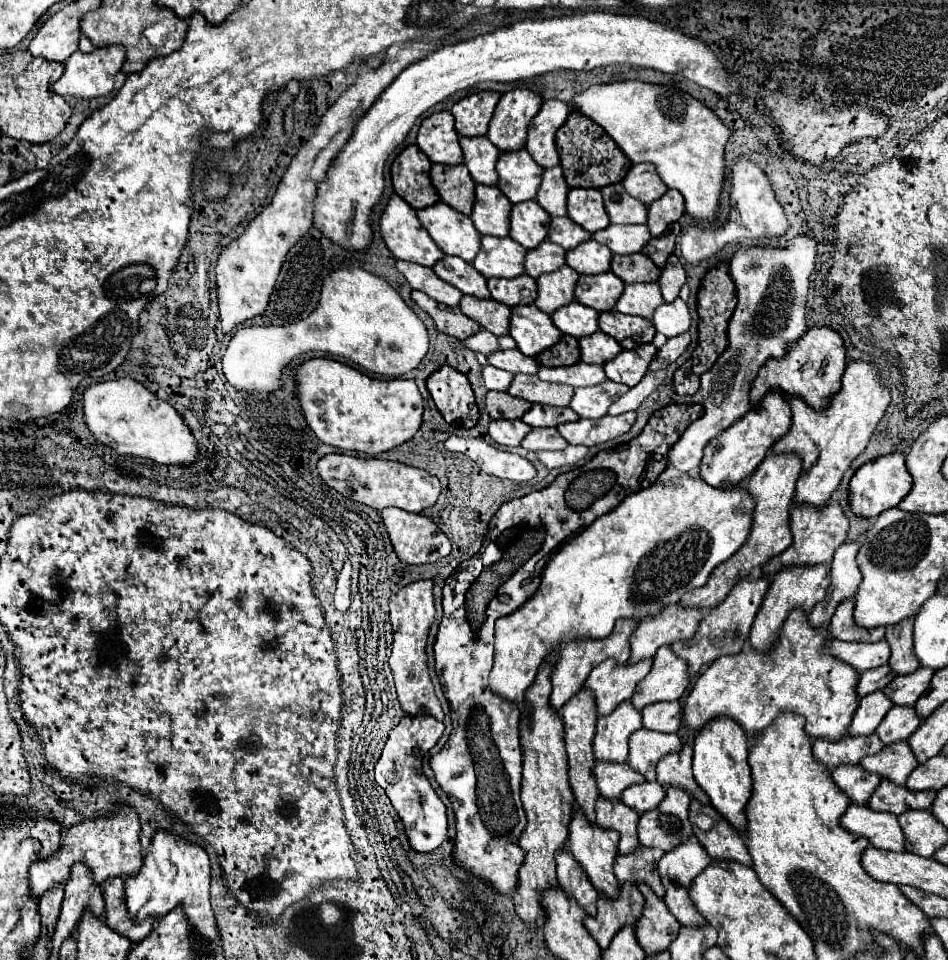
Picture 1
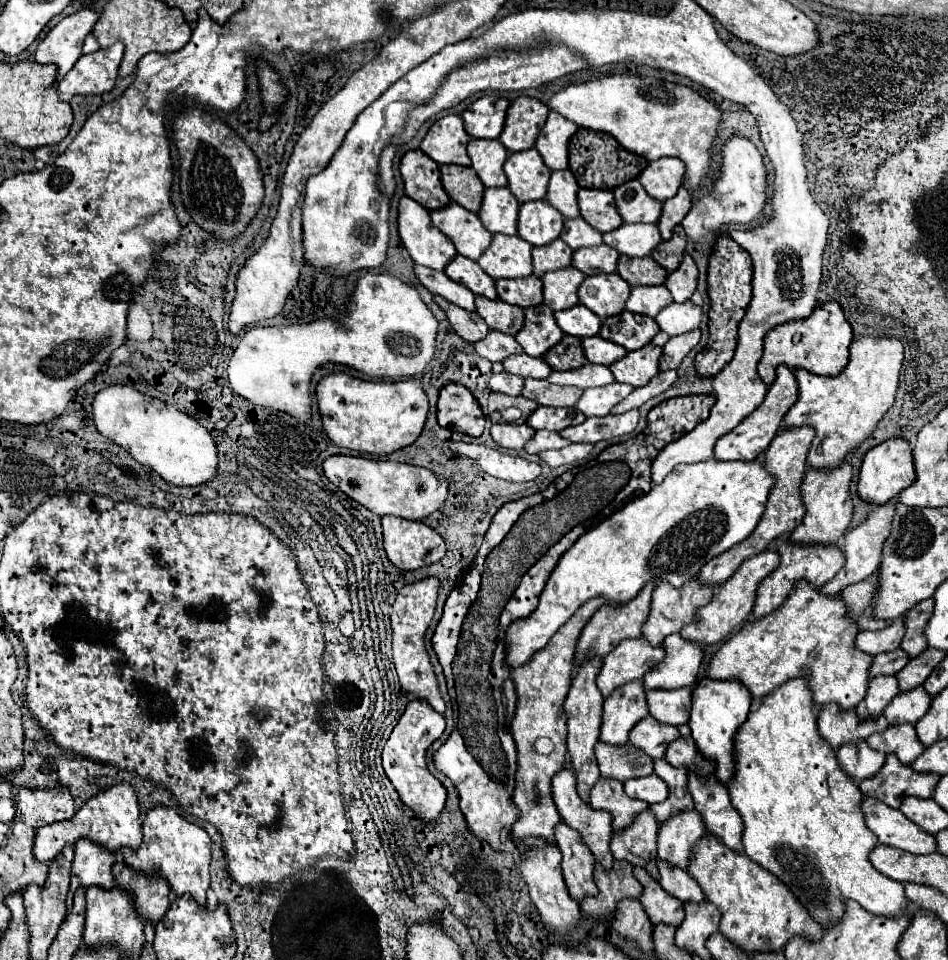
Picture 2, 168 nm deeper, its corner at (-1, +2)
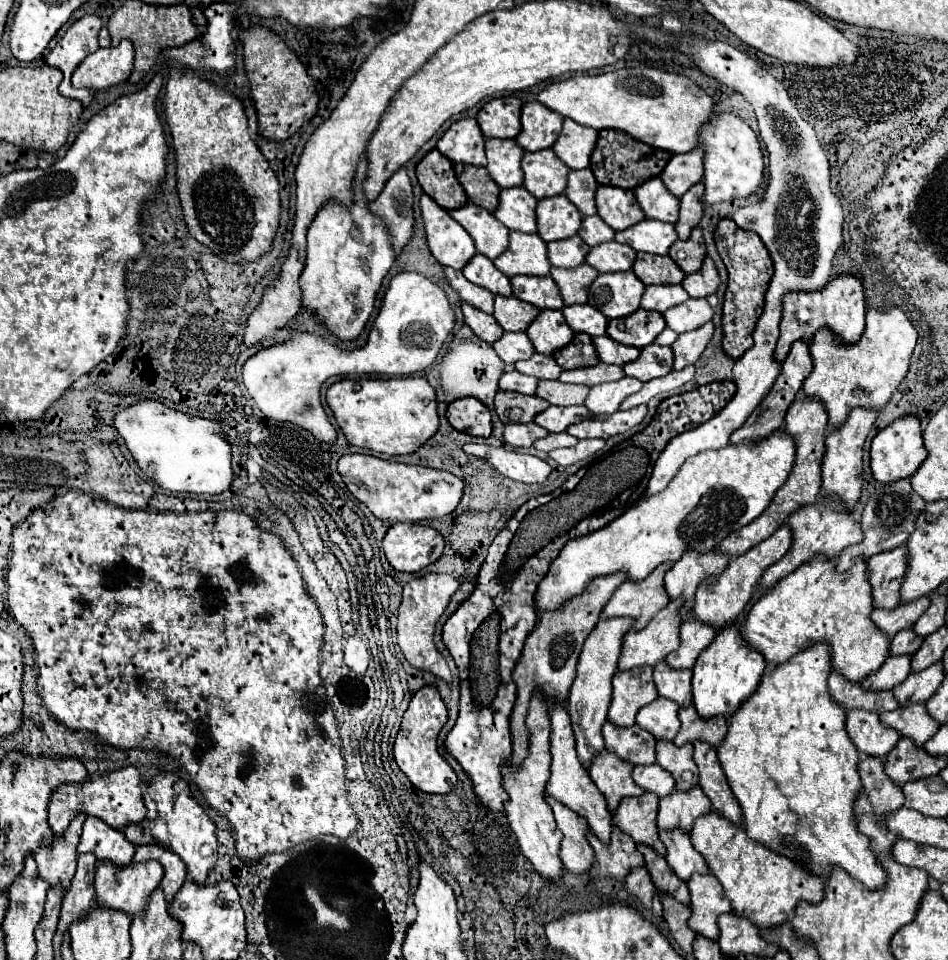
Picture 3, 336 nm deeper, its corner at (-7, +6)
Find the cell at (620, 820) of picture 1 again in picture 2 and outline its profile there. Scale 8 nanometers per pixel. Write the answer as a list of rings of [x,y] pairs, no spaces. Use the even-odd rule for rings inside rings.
[[[599,778],[591,788],[591,806],[595,810],[605,810],[613,816],[613,830],[621,832],[633,824],[641,810],[647,810],[647,802],[633,800],[623,792],[621,782]]]

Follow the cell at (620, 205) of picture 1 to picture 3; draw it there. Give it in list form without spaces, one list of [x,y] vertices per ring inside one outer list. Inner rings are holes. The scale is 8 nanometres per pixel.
[[[651,178],[643,186],[639,186],[639,190],[635,190],[635,196],[647,218],[671,224],[677,222],[681,200],[675,194],[671,194],[659,178]]]

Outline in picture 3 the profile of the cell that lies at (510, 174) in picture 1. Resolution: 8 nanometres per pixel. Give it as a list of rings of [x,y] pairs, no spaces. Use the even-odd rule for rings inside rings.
[[[551,148],[527,152],[521,166],[525,172],[523,184],[537,200],[563,194],[571,168],[567,168],[567,164],[561,162]]]

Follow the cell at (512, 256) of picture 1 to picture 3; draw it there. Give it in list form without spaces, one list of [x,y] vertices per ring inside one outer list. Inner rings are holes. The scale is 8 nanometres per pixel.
[[[511,232],[509,248],[493,260],[493,264],[509,278],[517,274],[533,274],[533,276],[549,276],[549,258],[547,244],[539,234],[523,234]]]

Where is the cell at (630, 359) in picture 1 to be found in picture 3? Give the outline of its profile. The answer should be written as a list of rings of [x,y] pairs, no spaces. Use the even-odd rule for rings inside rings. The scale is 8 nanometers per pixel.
[[[649,344],[641,350],[639,358],[635,362],[629,362],[623,366],[627,376],[633,376],[641,382],[649,382],[653,378],[665,376],[673,370],[673,350],[667,346]]]

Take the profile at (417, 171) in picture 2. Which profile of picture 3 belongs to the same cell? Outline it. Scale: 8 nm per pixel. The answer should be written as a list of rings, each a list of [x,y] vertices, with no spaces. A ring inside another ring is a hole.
[[[431,150],[419,162],[417,178],[423,186],[423,192],[445,210],[455,210],[469,202],[463,186],[455,176],[453,162],[445,158],[439,150]]]

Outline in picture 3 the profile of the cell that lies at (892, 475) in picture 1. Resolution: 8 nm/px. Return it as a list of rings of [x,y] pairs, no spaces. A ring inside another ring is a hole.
[[[905,414],[899,420],[885,426],[883,430],[879,430],[879,434],[871,442],[873,478],[883,484],[913,476],[925,458],[927,458],[927,450],[923,446],[923,438],[921,438],[921,424],[919,424],[919,418],[911,416],[911,414]]]

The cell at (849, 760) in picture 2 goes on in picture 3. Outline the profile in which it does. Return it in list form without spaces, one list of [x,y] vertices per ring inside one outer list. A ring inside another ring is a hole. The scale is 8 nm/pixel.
[[[861,708],[847,712],[847,732],[859,754],[865,756],[887,756],[899,740],[893,728],[881,724],[879,714]]]

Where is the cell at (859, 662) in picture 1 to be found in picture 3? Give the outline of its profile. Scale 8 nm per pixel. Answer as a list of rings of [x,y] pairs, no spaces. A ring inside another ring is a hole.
[[[923,596],[923,598],[917,598],[909,604],[899,604],[891,610],[885,610],[885,608],[875,608],[871,618],[875,622],[877,628],[881,628],[887,636],[895,636],[899,630],[903,628],[911,628],[913,622],[917,622],[917,618],[929,608],[929,596]]]

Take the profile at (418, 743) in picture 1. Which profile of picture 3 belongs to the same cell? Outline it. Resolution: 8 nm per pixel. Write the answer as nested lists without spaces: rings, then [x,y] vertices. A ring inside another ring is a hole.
[[[423,686],[417,690],[409,702],[409,708],[403,714],[401,730],[395,740],[395,760],[399,768],[407,774],[415,788],[431,794],[447,794],[457,784],[455,770],[445,762],[437,750],[437,734],[447,722],[447,708],[441,700],[441,694],[435,686]]]

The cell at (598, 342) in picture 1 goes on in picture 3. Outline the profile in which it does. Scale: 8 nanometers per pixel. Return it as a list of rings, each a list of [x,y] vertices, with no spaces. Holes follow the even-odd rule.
[[[607,334],[593,338],[593,346],[595,346],[597,354],[599,354],[599,360],[605,362],[605,364],[623,366],[623,364],[627,364],[627,362],[637,360],[637,356],[641,354],[639,348],[631,348],[631,346],[619,344],[619,342],[611,340]]]

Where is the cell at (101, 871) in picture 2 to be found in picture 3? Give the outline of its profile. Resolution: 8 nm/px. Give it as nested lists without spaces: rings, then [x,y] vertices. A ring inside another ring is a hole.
[[[87,816],[77,852],[93,852],[99,860],[111,860],[117,866],[127,866],[133,860],[135,844],[131,844],[123,832],[113,830],[103,820]]]

